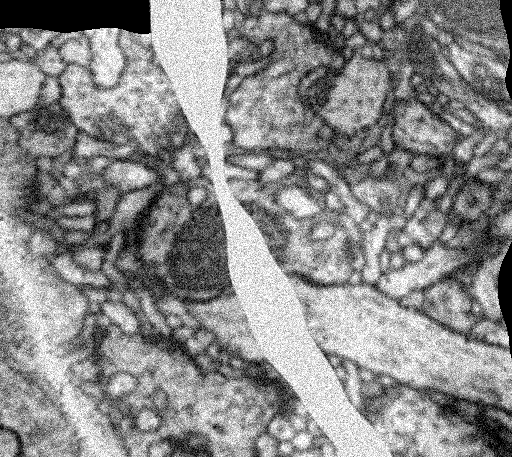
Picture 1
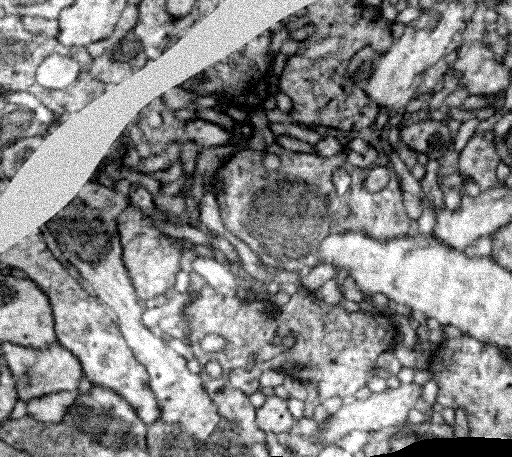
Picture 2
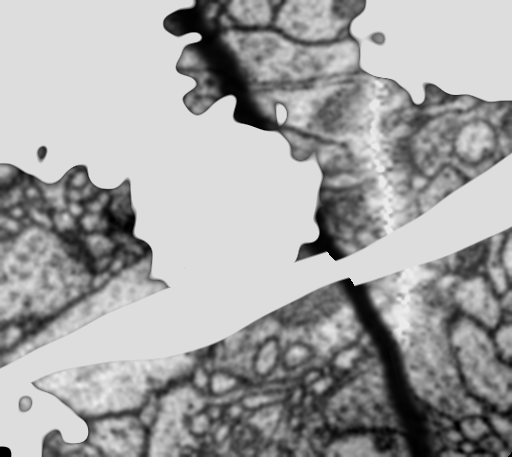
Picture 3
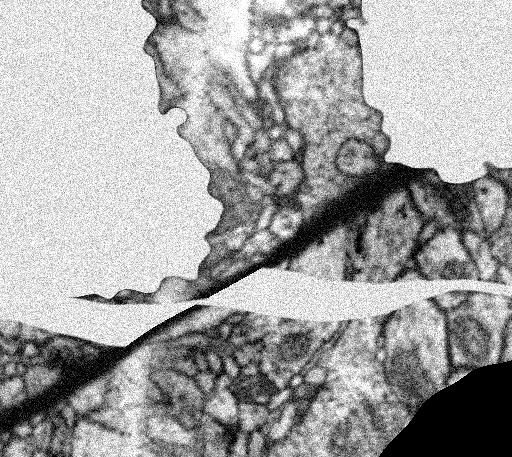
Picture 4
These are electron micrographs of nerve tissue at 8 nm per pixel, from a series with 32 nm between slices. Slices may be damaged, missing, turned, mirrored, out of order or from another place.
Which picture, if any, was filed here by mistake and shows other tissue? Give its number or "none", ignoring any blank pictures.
none

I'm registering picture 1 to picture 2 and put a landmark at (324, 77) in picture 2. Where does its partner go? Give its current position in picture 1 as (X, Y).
(275, 100)

